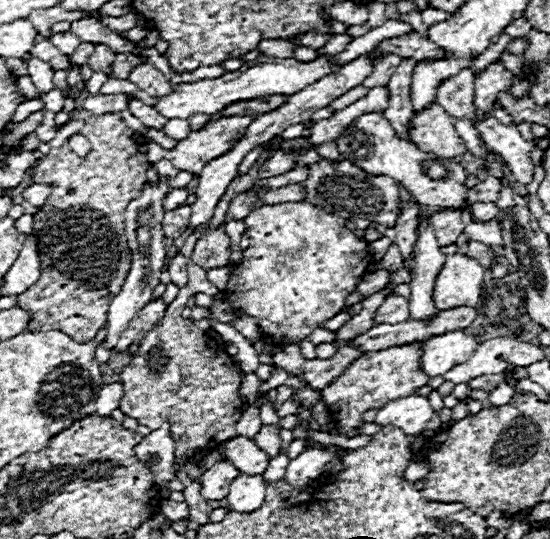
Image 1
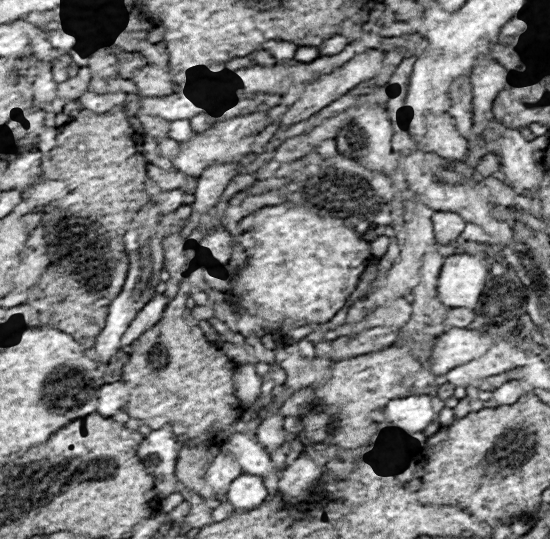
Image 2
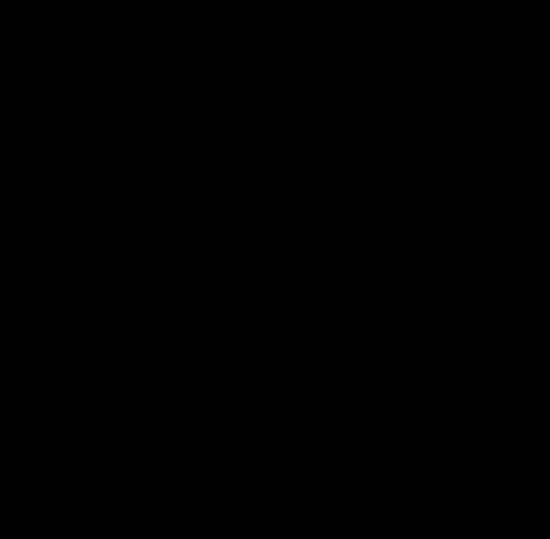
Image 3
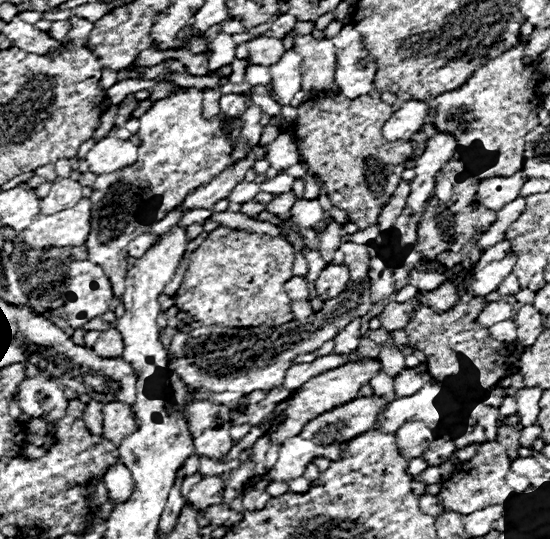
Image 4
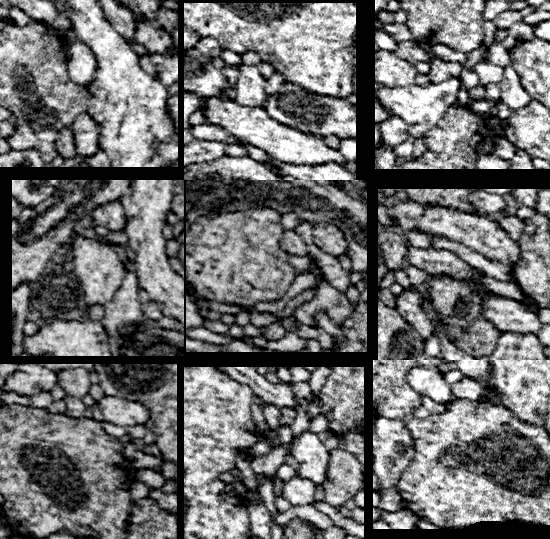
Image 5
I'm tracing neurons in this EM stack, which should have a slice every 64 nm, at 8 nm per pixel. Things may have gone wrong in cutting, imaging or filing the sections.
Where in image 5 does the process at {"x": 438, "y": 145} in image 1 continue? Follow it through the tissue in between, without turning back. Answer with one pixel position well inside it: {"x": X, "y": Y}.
{"x": 86, "y": 130}

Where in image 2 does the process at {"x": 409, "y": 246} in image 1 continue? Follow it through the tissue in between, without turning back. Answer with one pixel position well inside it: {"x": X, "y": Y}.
{"x": 403, "y": 205}

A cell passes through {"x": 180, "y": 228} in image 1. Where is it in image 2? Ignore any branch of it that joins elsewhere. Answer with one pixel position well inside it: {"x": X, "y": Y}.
{"x": 173, "y": 223}

